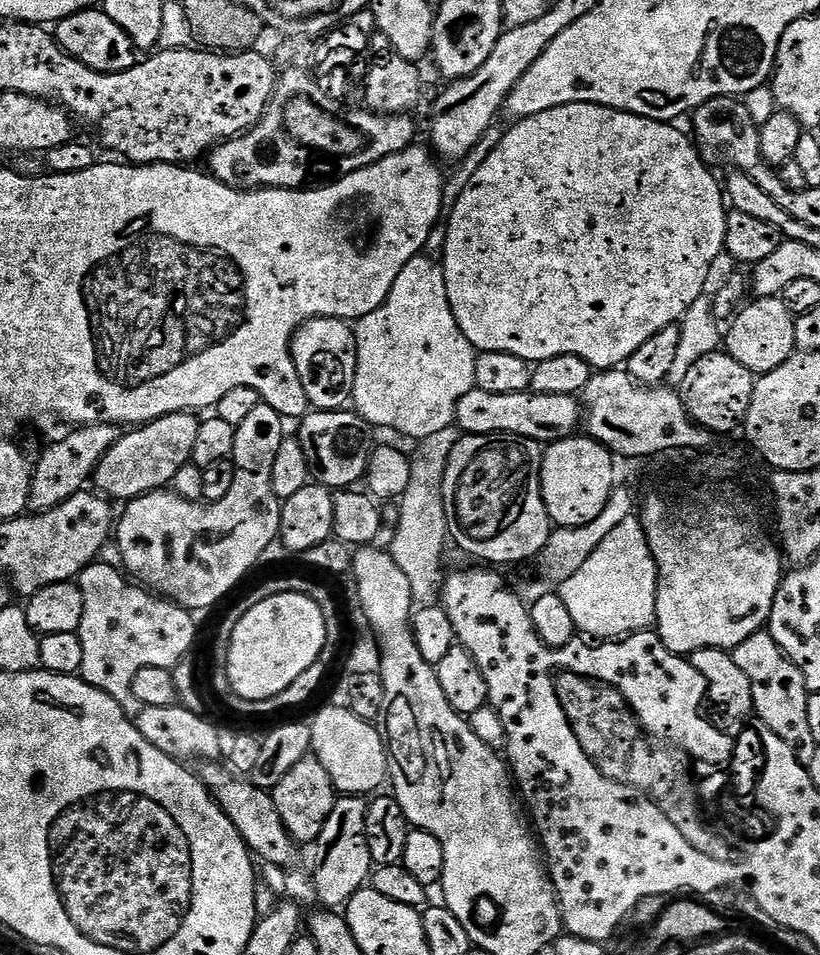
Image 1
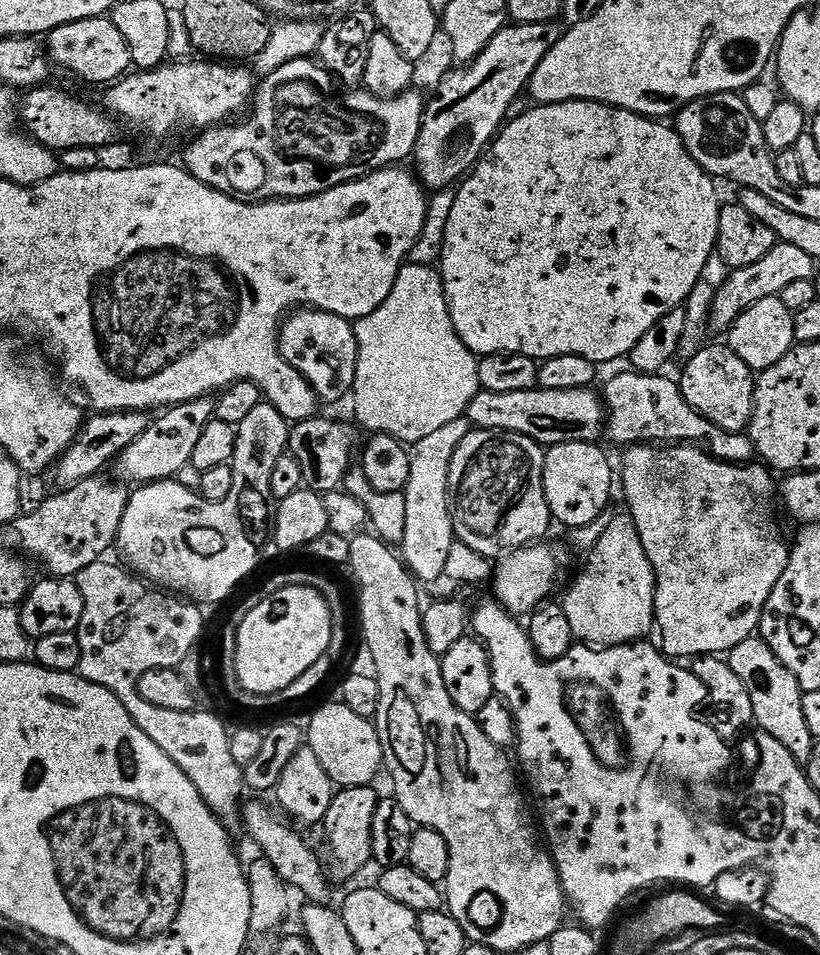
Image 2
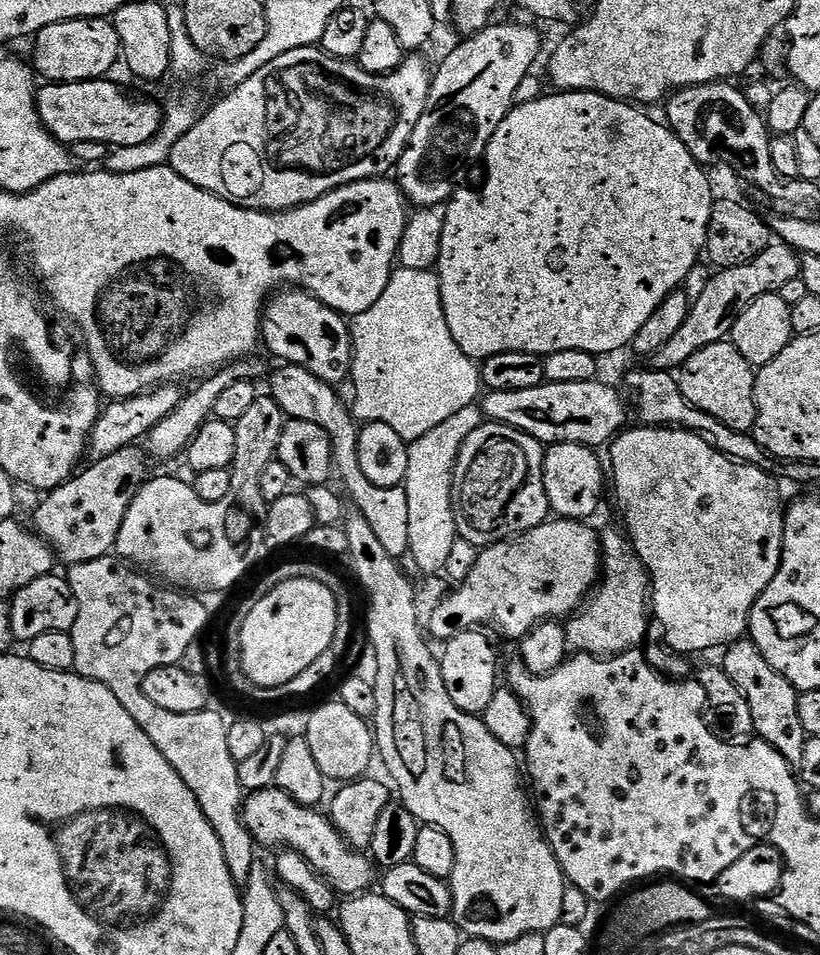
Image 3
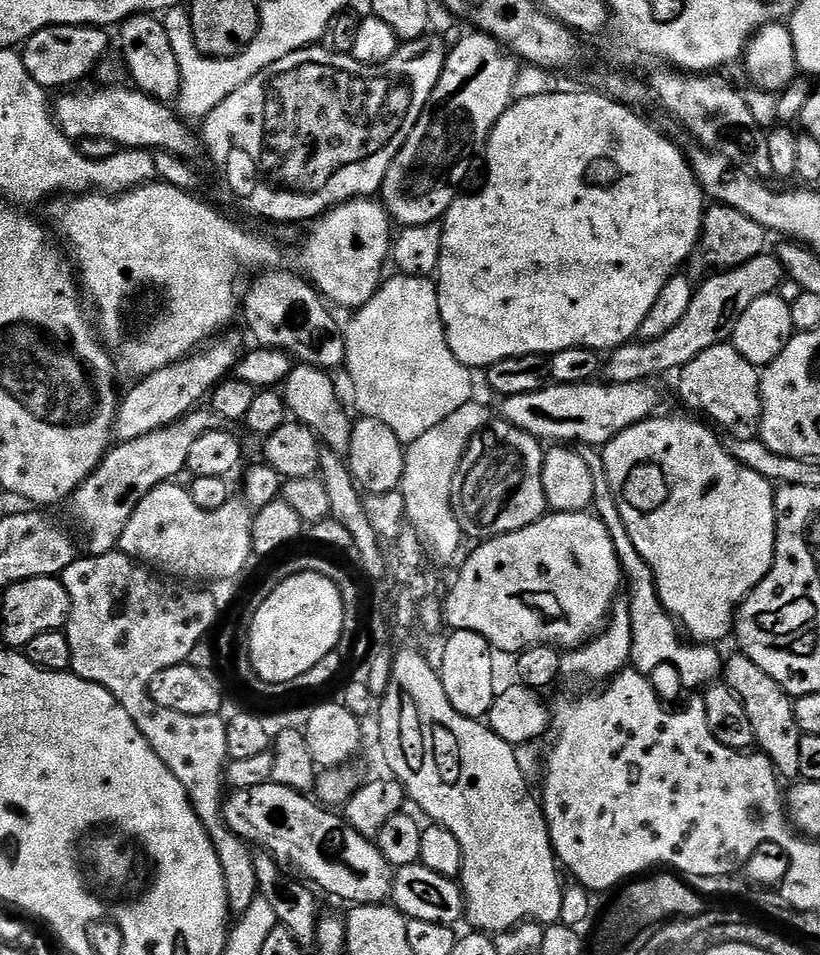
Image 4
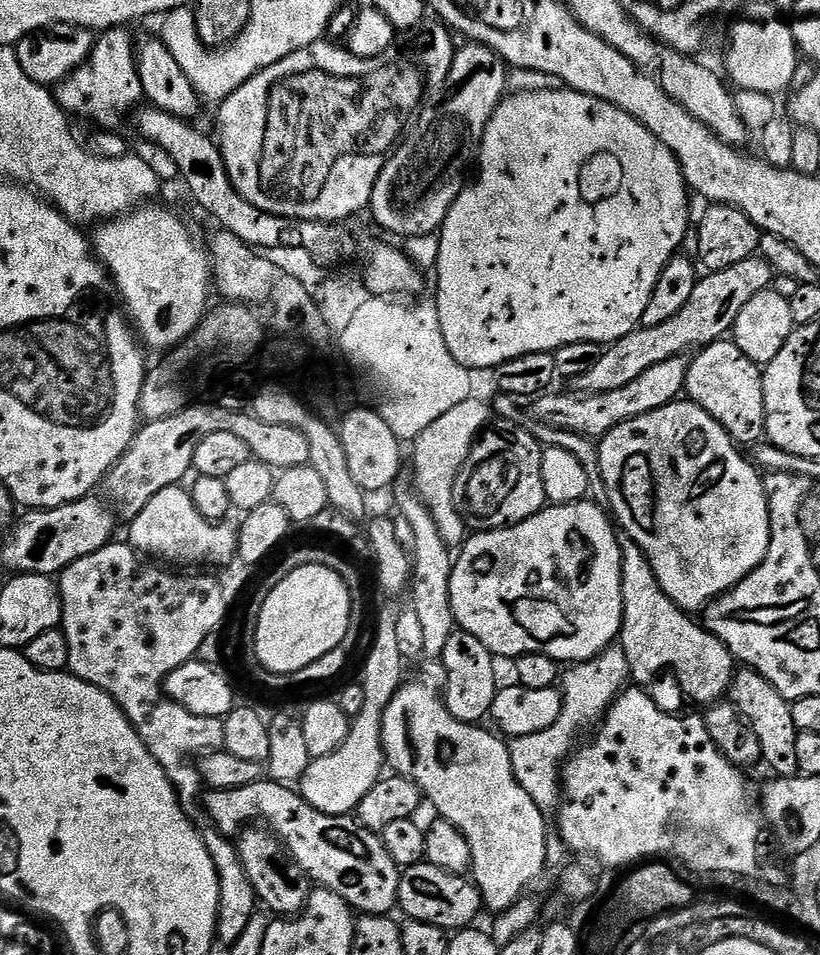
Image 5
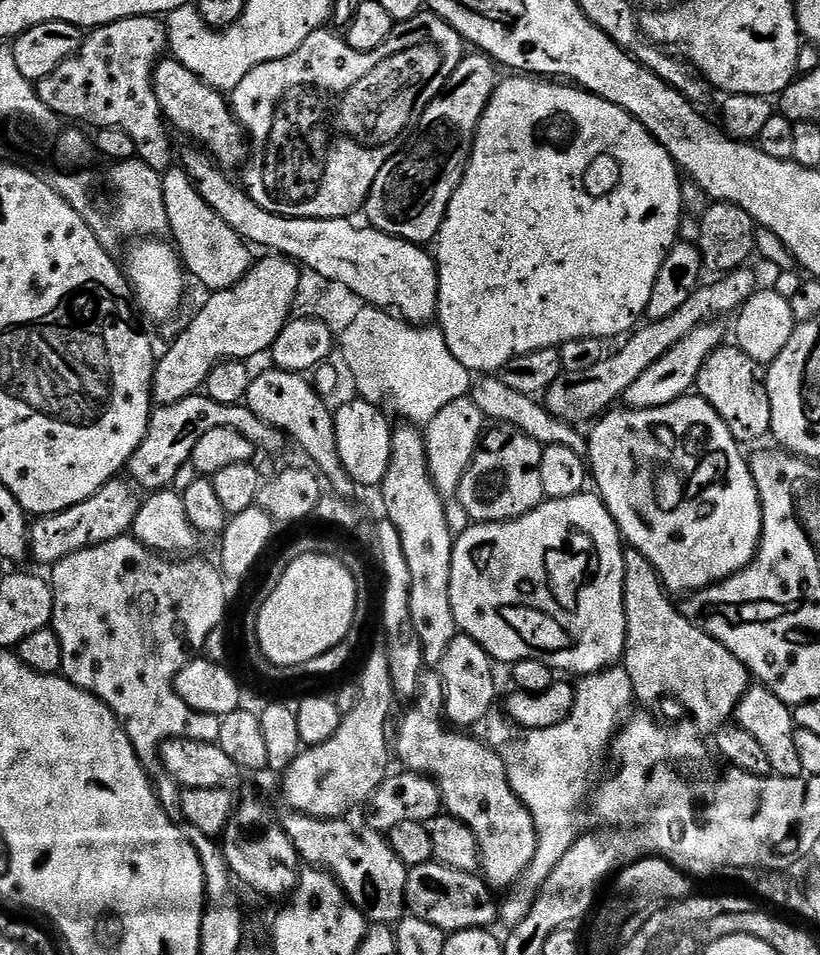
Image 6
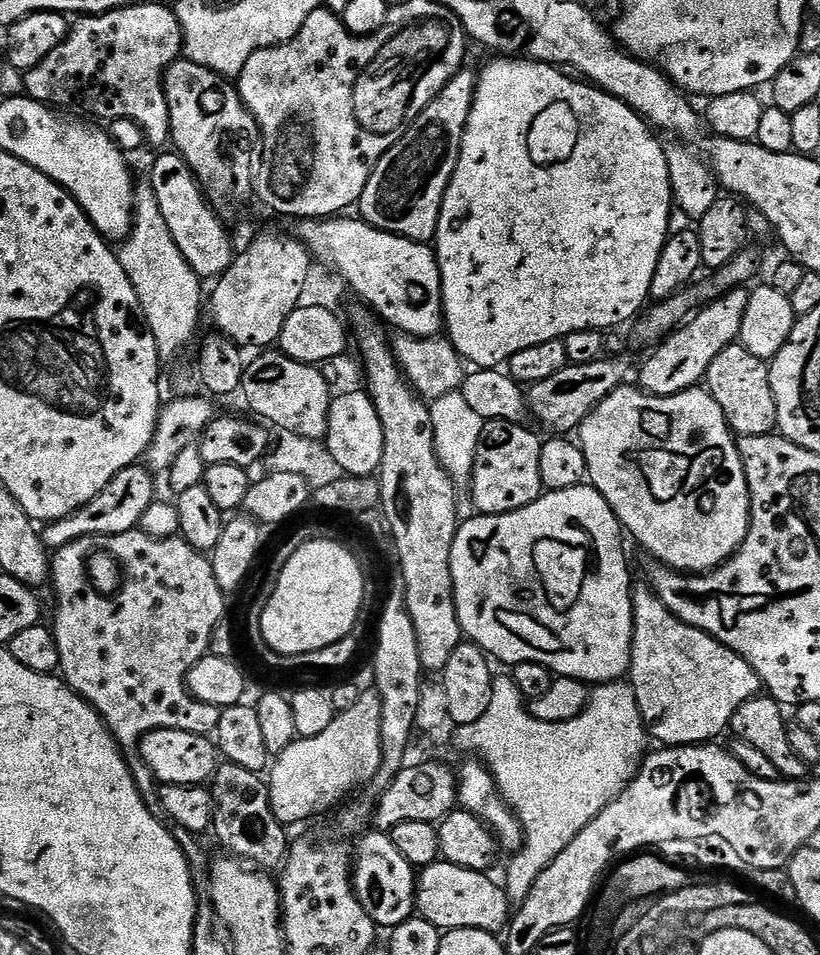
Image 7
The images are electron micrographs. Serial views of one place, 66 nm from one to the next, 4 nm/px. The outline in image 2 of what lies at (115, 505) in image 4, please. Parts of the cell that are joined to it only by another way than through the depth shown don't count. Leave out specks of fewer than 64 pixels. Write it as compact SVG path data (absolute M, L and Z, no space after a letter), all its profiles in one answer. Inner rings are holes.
M103 475L91 476L90 479L78 482L72 488L57 491L57 496L42 501L33 512L25 511L17 516L7 529L9 538L13 540L11 543L25 557L31 558L33 561L36 559L48 571L45 573L56 578L75 578L82 570L86 570L86 566L101 563L107 557L104 555L111 548L113 551L114 545L117 543L122 526L122 514L126 510L130 495L129 489L124 484L112 478L104 479Z

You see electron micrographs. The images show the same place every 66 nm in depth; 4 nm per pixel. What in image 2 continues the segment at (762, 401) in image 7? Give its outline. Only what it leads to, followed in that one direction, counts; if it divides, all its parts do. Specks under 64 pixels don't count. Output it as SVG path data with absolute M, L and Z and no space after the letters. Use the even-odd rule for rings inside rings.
M704 348L696 352L688 360L684 373L678 376L680 393L690 402L698 414L710 418L714 426L722 426L722 430L744 432L752 420L754 398L756 397L756 381L752 369L734 354L731 348Z

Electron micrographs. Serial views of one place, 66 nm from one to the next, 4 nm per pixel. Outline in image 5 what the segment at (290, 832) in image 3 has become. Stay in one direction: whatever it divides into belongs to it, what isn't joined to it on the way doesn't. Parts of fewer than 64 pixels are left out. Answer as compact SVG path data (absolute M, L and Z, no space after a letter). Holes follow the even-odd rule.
M267 778L255 780L253 784L246 786L238 786L234 790L209 791L203 797L202 808L218 831L229 838L235 837L241 829L253 822L263 822L280 839L293 865L301 868L308 875L309 881L338 894L347 902L348 907L357 913L365 916L386 916L393 911L391 908L397 907L402 869L396 865L394 858L390 858L383 839L351 815L327 816L320 813L314 806L307 804L295 787L278 784Z

